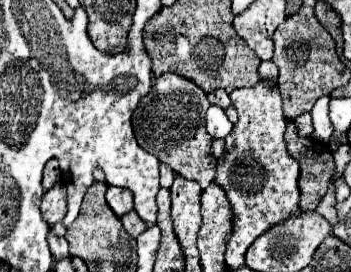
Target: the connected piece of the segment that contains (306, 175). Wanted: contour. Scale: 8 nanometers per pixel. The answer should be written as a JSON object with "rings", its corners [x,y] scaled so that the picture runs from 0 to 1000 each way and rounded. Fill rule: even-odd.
{"rings":[[[832,441],[815,449],[815,544],[821,566],[855,603],[855,765],[900,772],[952,640],[946,559],[929,529],[895,507],[855,507]]]}

